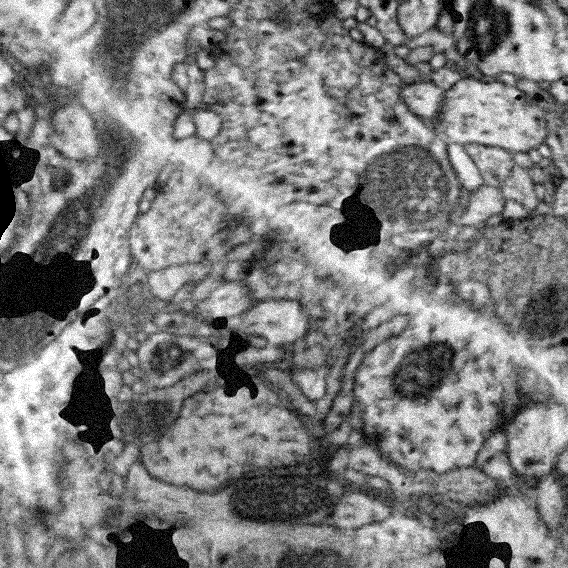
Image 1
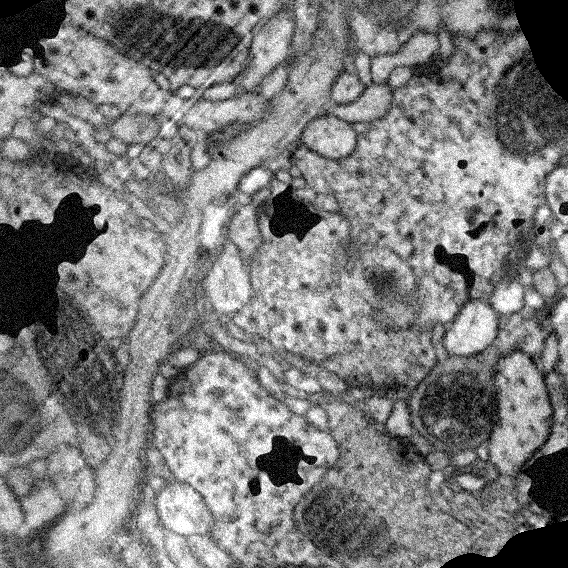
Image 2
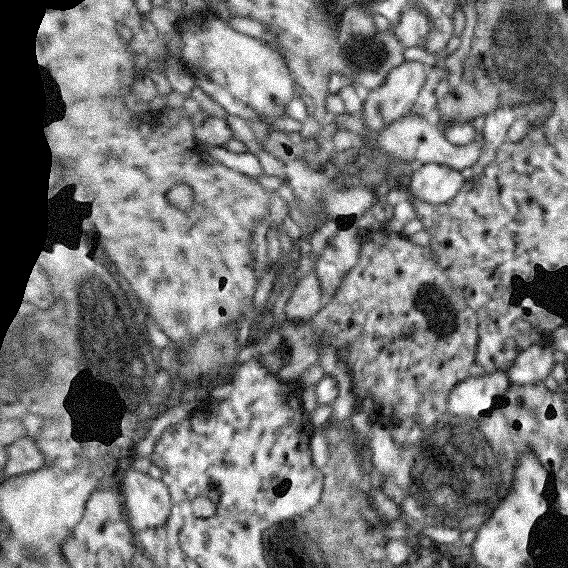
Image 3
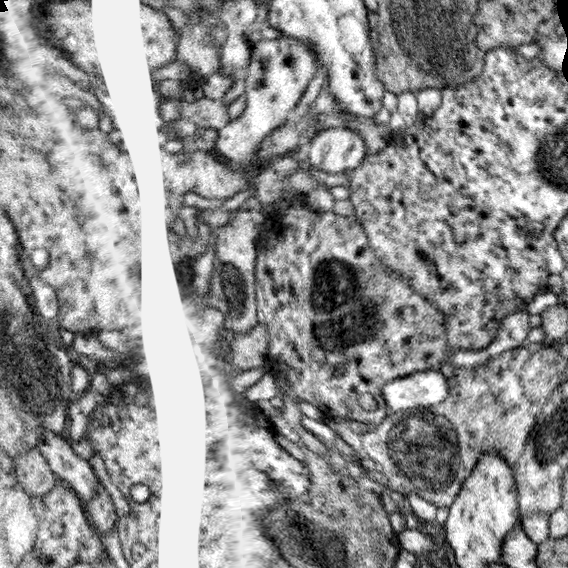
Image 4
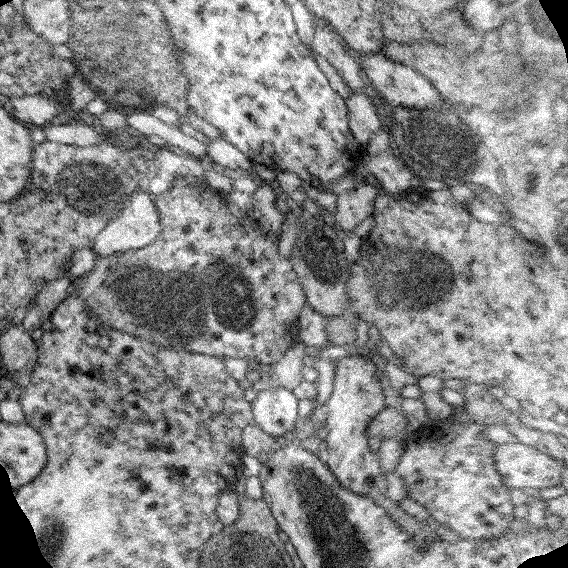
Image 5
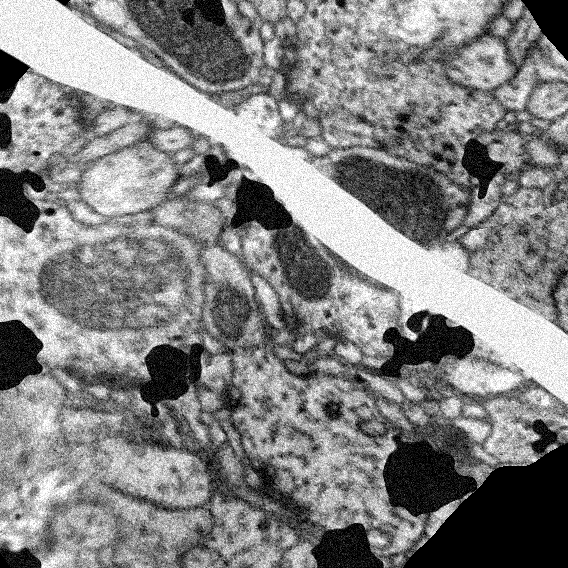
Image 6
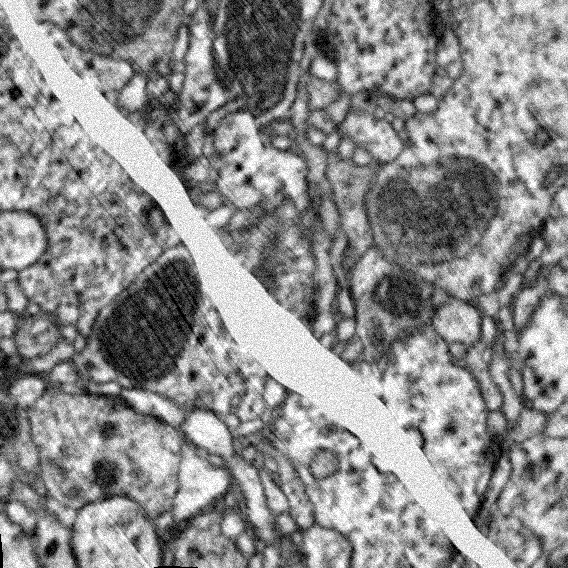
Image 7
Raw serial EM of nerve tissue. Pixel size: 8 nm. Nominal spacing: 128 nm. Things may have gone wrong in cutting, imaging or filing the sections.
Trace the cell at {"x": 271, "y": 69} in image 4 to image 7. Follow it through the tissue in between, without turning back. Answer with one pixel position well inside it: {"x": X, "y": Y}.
{"x": 377, "y": 137}

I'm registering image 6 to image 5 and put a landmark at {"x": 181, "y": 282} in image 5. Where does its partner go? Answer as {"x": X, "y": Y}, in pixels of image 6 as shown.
{"x": 341, "y": 267}

